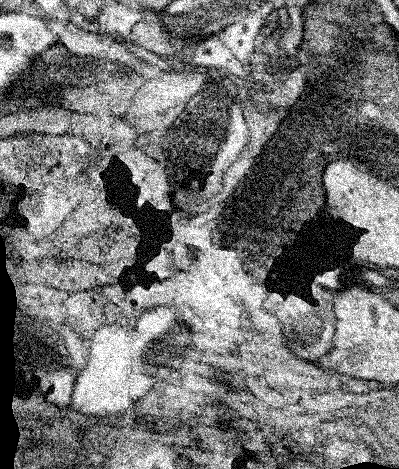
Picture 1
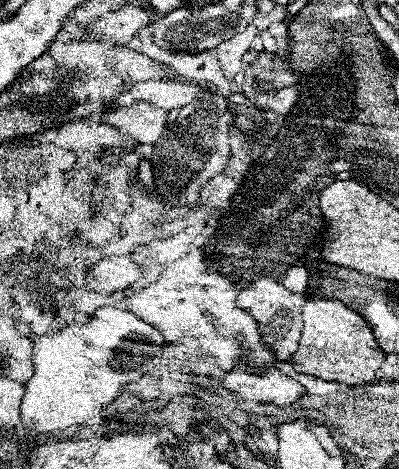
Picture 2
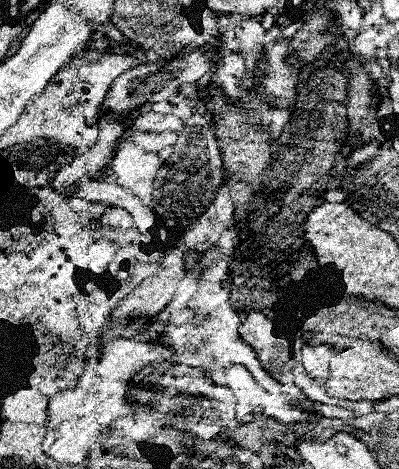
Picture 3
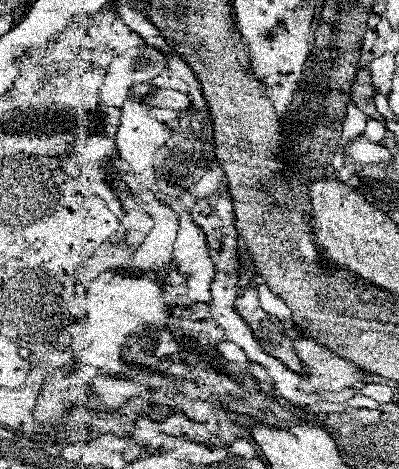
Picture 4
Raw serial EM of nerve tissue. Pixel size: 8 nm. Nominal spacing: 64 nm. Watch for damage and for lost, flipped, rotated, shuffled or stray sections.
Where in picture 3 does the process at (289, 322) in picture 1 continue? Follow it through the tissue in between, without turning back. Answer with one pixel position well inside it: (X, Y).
(280, 354)

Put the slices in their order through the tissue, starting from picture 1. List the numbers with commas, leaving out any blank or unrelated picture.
1, 2, 3, 4

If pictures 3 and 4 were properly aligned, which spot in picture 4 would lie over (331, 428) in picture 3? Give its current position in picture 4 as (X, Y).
(293, 426)

